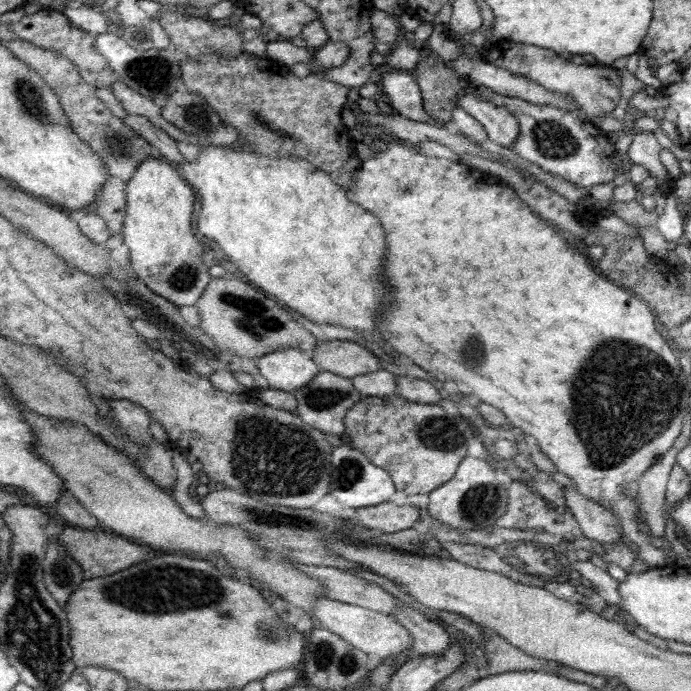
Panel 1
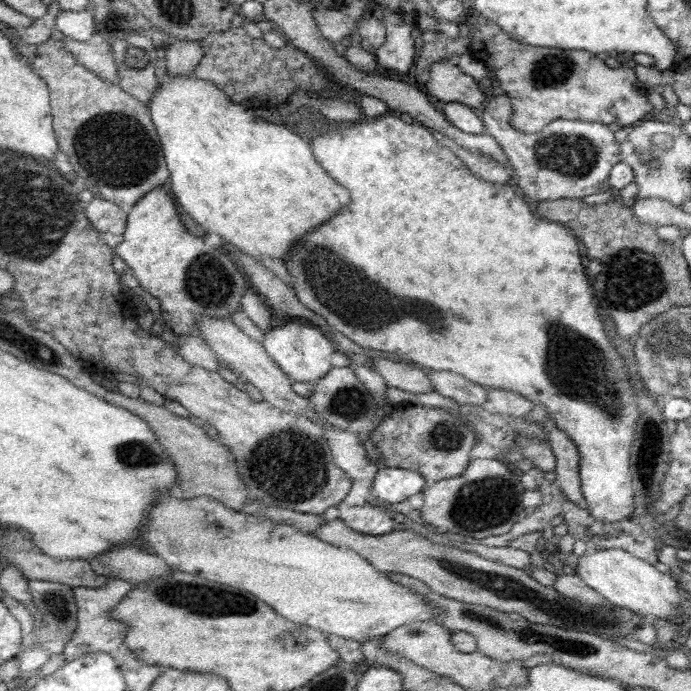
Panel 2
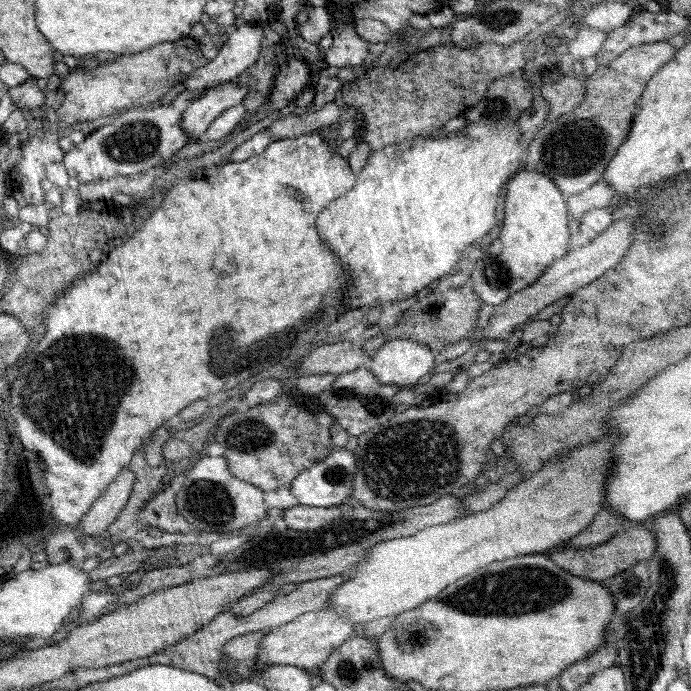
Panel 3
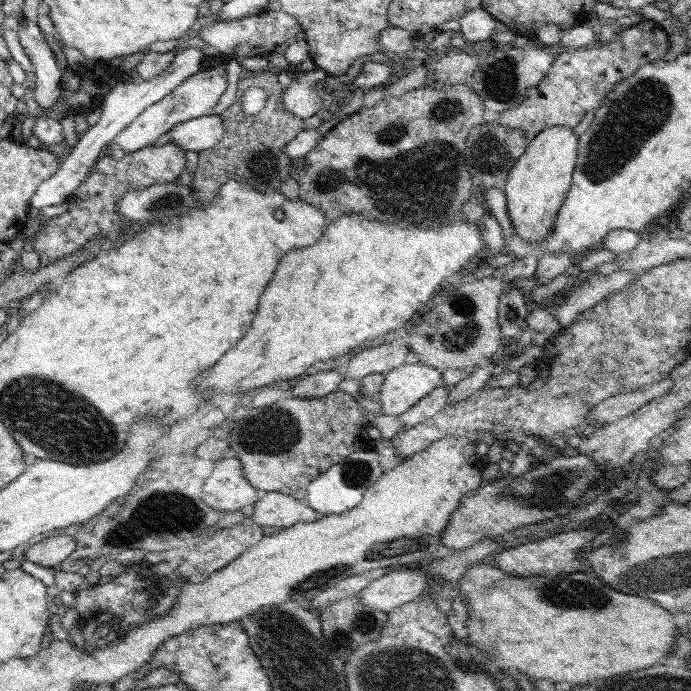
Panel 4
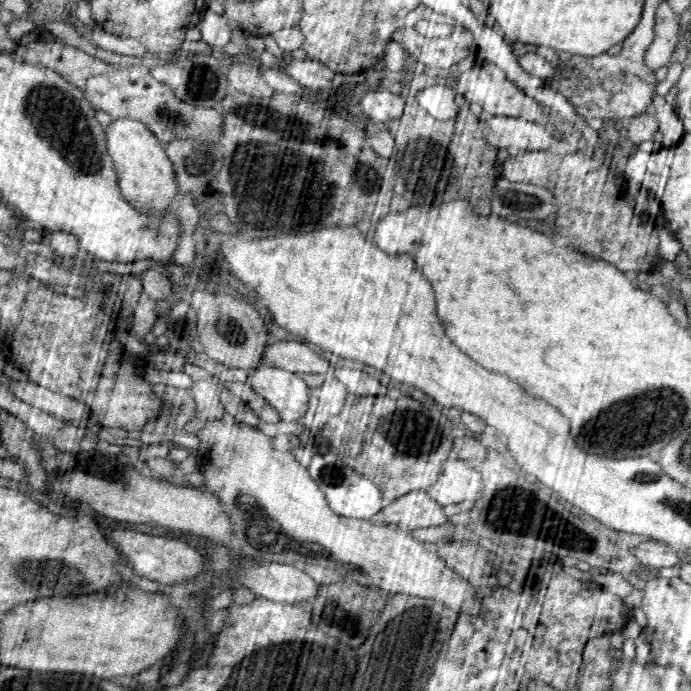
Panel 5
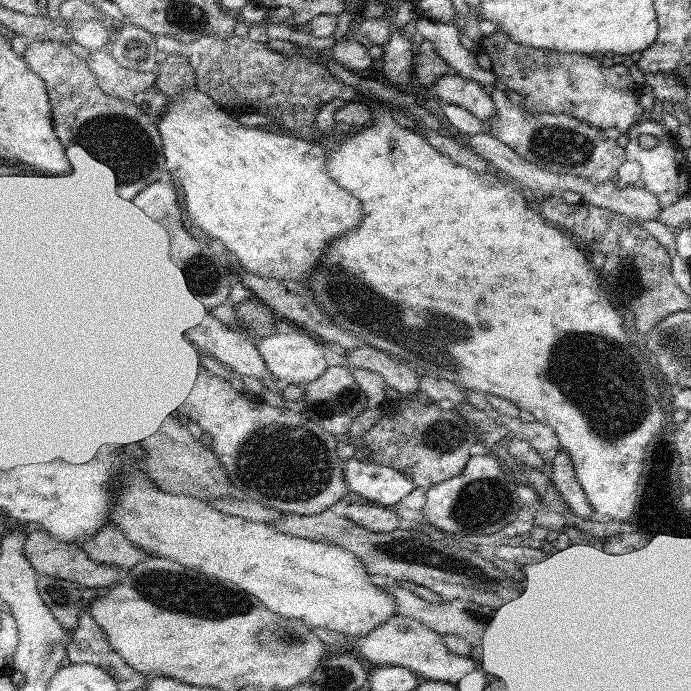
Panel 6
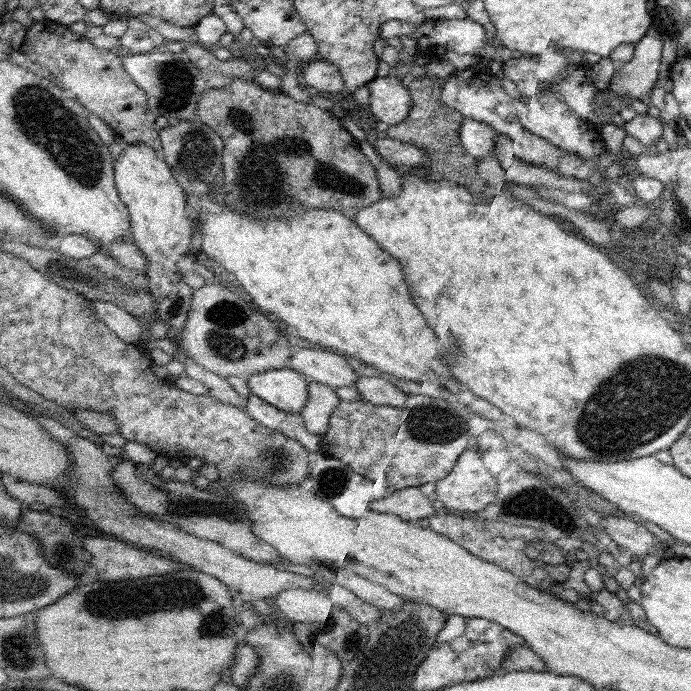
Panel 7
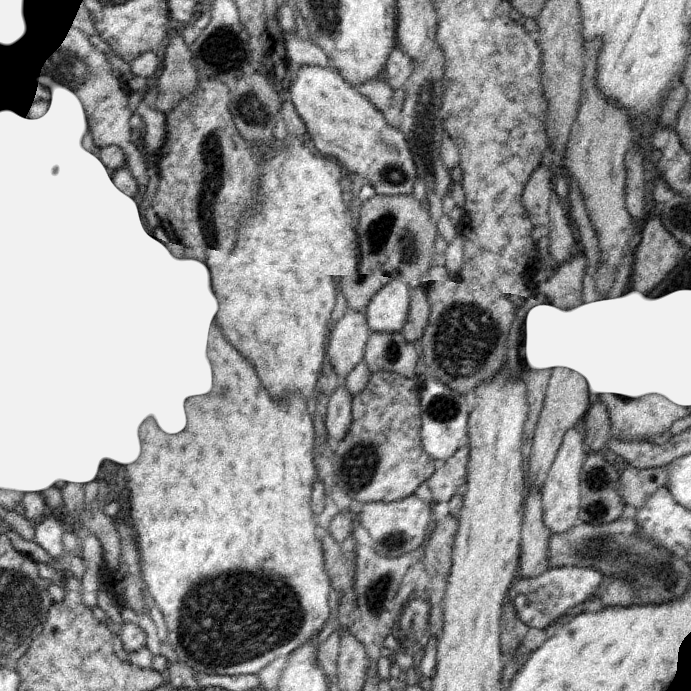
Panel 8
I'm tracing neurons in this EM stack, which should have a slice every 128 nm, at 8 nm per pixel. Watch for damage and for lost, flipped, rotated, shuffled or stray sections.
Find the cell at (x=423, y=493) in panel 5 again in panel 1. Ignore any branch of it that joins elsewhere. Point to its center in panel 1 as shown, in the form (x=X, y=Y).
(x=387, y=518)

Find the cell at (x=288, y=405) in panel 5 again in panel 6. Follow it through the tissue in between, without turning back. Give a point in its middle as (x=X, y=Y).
(x=296, y=358)

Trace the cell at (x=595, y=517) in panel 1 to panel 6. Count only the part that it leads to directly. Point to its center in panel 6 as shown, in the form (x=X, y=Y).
(x=563, y=476)

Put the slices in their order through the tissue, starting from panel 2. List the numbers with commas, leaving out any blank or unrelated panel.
2, 6, 3, 1, 8, 7, 4, 5

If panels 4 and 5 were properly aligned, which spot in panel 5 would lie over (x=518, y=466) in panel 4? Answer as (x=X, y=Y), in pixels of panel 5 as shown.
(x=172, y=466)

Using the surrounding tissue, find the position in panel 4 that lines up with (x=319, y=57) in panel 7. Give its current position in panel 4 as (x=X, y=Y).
(x=368, y=49)

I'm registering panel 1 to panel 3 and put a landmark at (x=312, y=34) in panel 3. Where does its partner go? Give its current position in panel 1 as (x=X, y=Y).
(x=378, y=34)

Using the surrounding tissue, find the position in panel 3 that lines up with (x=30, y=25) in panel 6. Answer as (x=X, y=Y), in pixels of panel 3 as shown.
(x=660, y=25)

